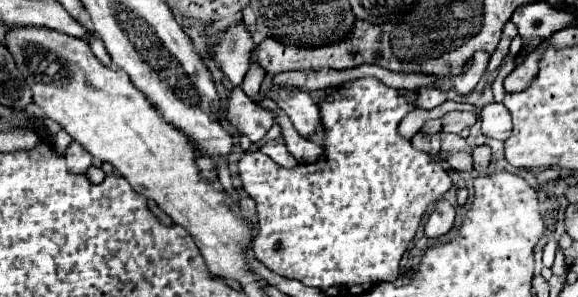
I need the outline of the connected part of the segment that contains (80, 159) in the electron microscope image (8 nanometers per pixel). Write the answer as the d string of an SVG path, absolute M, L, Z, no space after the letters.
M77 141L69 143L65 151L65 159L67 159L67 167L71 173L85 173L87 167L92 165L92 156Z

